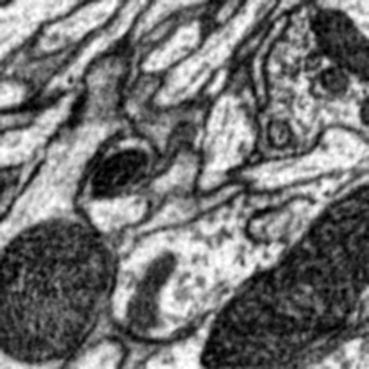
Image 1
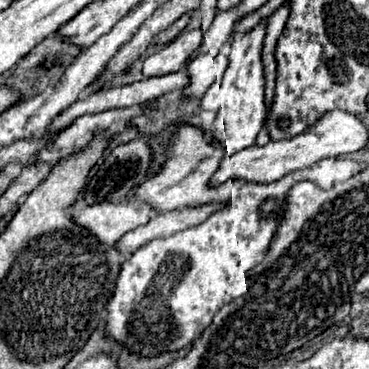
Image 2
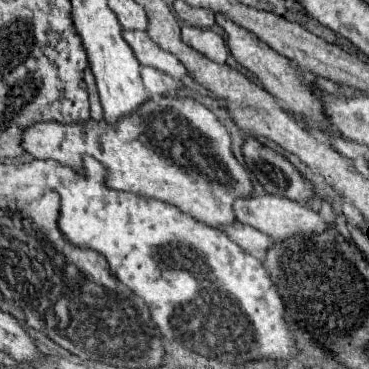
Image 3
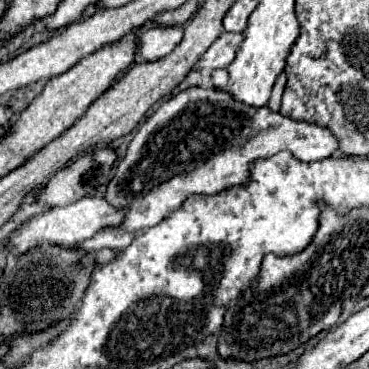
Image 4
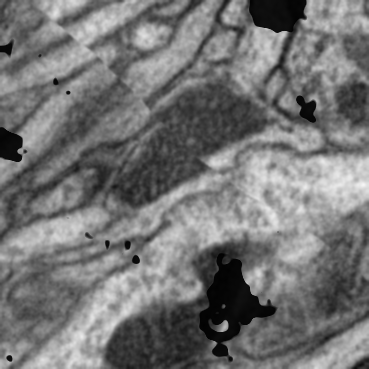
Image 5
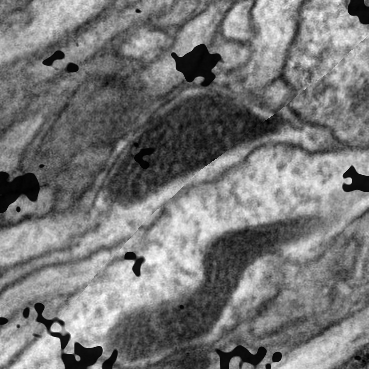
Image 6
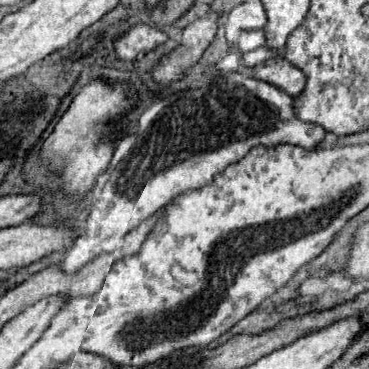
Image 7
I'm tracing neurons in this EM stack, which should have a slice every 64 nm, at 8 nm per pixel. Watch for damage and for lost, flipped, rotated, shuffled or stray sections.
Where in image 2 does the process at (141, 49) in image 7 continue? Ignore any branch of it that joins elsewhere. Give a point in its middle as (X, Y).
(170, 58)

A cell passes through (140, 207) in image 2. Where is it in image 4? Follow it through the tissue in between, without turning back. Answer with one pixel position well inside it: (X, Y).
(66, 226)

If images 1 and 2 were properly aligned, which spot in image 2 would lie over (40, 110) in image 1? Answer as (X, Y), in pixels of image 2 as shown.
(48, 114)

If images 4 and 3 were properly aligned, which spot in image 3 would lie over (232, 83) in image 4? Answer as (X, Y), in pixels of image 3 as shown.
(136, 83)

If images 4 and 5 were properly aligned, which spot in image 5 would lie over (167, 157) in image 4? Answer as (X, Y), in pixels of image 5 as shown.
(172, 162)

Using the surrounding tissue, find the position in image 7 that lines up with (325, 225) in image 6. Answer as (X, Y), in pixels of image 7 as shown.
(323, 223)

